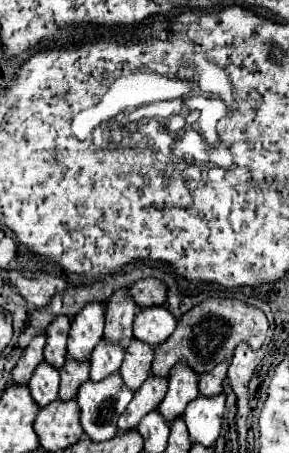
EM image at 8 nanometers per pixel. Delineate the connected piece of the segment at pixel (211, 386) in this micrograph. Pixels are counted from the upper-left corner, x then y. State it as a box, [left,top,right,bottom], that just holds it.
[199,359,229,395]

